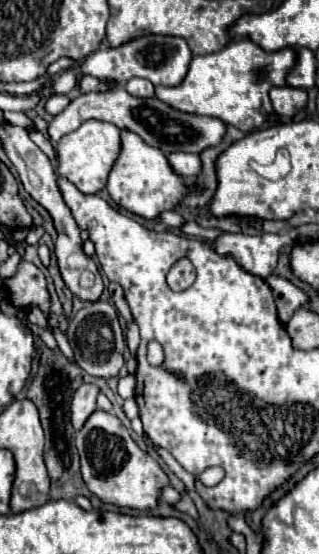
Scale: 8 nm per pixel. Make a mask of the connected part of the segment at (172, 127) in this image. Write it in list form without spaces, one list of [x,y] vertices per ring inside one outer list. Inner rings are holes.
[[[124,88],[108,90],[108,92],[90,92],[80,94],[70,102],[70,106],[54,116],[54,120],[48,124],[48,136],[54,140],[54,144],[68,132],[74,132],[82,122],[86,120],[102,120],[116,124],[118,128],[128,128],[142,136],[150,146],[160,148],[164,154],[170,152],[194,152],[200,154],[208,146],[216,146],[226,130],[226,124],[218,118],[210,116],[196,116],[196,114],[184,114],[168,104],[156,100],[156,98],[134,98]]]

